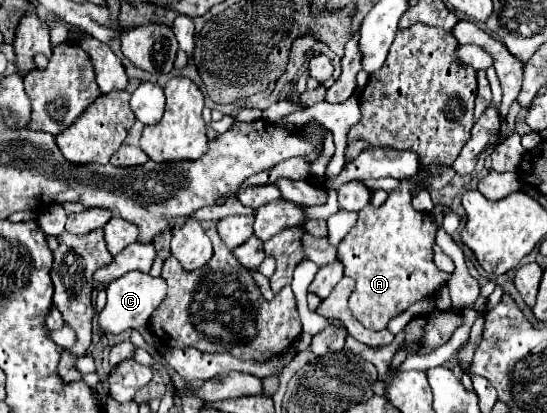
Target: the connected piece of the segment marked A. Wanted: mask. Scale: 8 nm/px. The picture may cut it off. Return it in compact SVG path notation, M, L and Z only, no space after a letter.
M429 164L423 168L423 180L401 180L401 184L389 192L387 202L381 208L367 204L359 212L357 224L337 246L337 258L343 264L345 276L351 276L357 286L349 298L351 312L369 330L383 330L387 322L405 312L413 302L433 296L441 282L447 282L451 274L443 274L433 264L435 224L431 214L417 212L411 206L413 188L427 188L431 176L439 174L441 164Z

